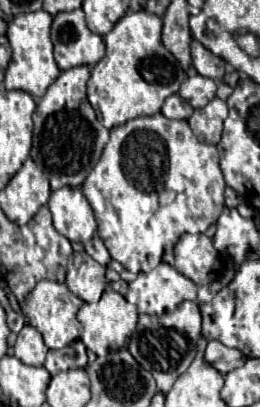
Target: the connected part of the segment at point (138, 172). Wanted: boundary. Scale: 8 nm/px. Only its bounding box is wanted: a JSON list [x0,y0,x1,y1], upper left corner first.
[81,113,225,274]

